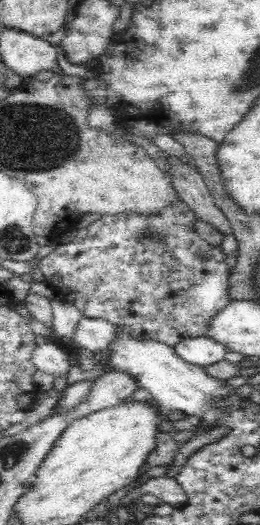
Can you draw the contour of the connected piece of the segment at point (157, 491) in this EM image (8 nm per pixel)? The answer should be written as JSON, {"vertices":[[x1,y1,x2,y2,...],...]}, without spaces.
{"vertices":[[165,475,145,480,141,486,131,491,130,496,133,496,136,500,143,494,153,494,153,496,157,496,165,504,169,504,175,509,185,507,188,503,187,495,179,486,179,483]]}

